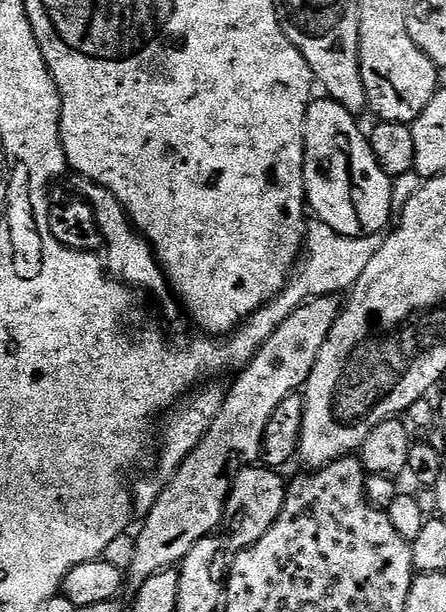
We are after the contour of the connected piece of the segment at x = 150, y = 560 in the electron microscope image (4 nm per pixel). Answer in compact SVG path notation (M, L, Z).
M338 295L318 296L308 300L297 310L293 310L293 314L289 314L289 318L281 322L281 326L277 326L273 338L269 338L269 342L261 346L251 365L234 377L235 385L231 389L226 389L221 410L217 418L213 418L205 438L201 438L201 442L189 454L189 458L185 458L185 462L181 462L179 469L171 475L171 479L164 483L157 498L157 506L153 506L153 510L142 521L143 529L137 532L135 542L136 556L132 565L125 571L125 588L128 593L133 594L141 590L143 583L153 578L153 574L179 566L197 542L212 535L219 528L218 524L224 523L227 499L233 490L235 480L244 468L254 465L263 455L263 439L269 426L269 418L273 418L273 410L277 410L277 406L281 406L285 398L296 395L306 385L309 374L317 362L317 356L321 354L321 346L325 346L329 330L333 330L340 311L341 300Z

